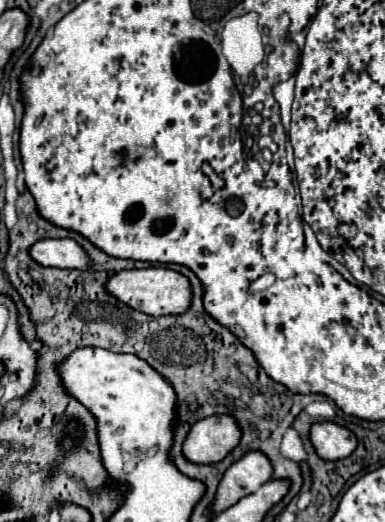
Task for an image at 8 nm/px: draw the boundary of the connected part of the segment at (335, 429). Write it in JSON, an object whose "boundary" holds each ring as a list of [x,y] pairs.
{"boundary":[[[315,422],[309,430],[311,444],[323,460],[347,458],[357,448],[357,438],[343,426],[333,422]]]}

